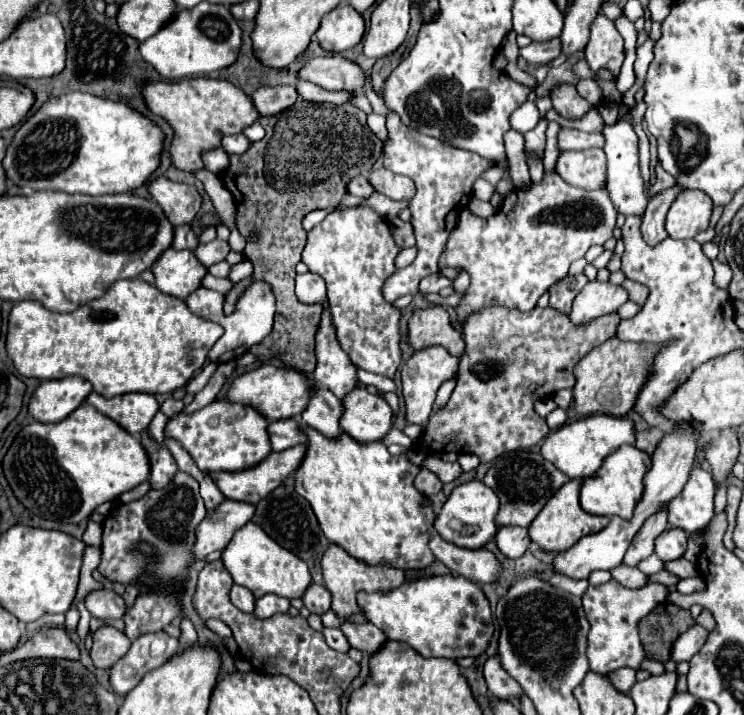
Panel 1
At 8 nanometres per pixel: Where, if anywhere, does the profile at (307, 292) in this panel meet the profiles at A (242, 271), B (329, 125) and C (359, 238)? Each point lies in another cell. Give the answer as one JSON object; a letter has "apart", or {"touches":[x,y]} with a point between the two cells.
{"A":"apart","B":{"touches":[299,299]},"C":{"touches":[322,278]}}

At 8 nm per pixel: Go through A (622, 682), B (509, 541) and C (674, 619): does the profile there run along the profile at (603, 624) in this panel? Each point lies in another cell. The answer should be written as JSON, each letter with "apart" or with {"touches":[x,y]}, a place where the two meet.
{"A":{"touches":[622,667]},"B":"apart","C":{"touches":[649,613]}}

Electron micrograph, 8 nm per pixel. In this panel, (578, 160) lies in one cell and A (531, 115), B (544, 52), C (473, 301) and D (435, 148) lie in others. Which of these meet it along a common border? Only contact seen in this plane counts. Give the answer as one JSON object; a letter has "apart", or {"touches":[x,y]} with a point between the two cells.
{"A":"apart","B":"apart","C":{"touches":[575,186]},"D":"apart"}

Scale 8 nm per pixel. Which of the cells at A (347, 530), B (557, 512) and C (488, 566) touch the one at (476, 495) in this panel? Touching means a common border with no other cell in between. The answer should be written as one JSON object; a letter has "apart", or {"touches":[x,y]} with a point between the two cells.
{"A":{"touches":[432,521]},"B":"apart","C":{"touches":[455,543]}}

